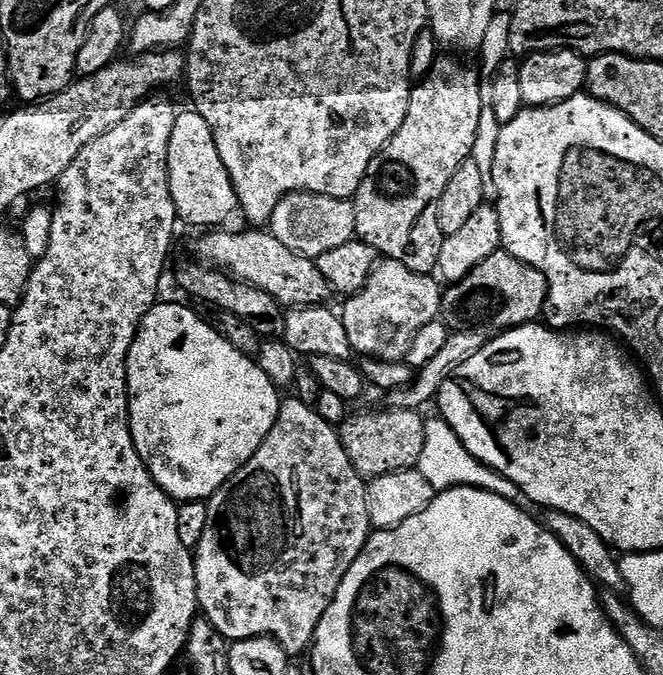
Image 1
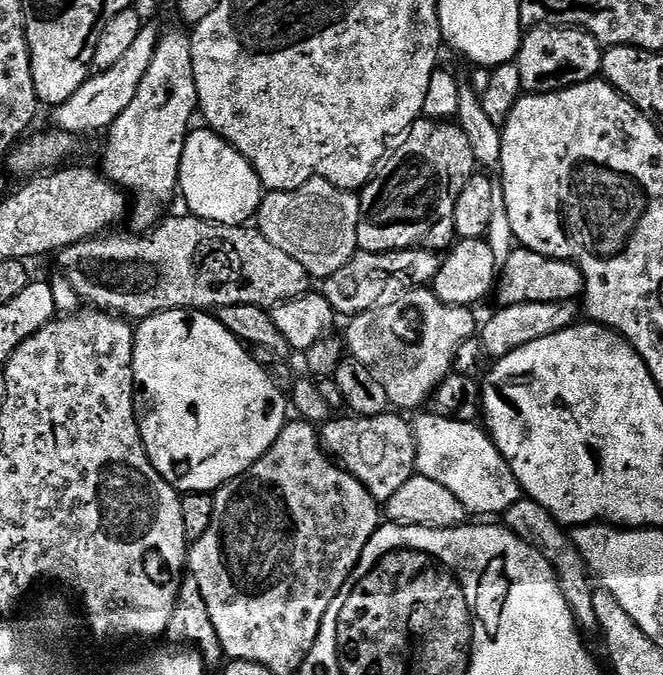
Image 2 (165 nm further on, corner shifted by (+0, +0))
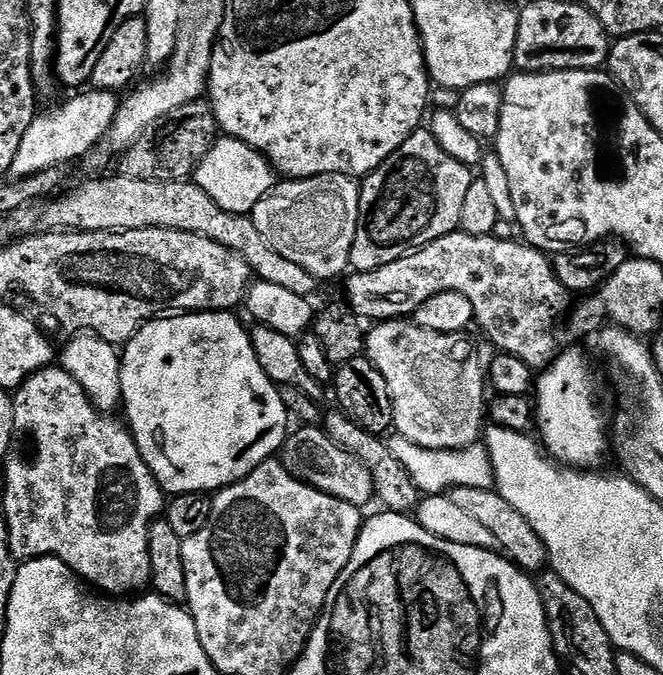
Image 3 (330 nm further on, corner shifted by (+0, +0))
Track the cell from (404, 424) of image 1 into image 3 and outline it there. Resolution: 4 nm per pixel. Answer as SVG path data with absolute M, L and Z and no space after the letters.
M300 426L297 429L285 440L282 449L282 463L294 478L334 498L342 498L342 502L350 502L359 509L363 509L364 504L373 503L376 494L374 482L370 470L366 470L361 460L340 449L323 427Z

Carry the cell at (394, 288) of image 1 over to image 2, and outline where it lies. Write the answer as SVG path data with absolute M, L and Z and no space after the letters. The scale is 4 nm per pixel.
M428 286L405 292L408 292L405 296L400 296L397 300L389 299L368 312L359 312L347 321L346 348L351 359L362 362L362 366L366 366L366 370L378 378L379 384L386 390L389 405L396 410L416 408L419 404L427 405L436 387L453 371L454 357L462 342L473 339L478 332L478 320L476 324L472 308L442 302Z

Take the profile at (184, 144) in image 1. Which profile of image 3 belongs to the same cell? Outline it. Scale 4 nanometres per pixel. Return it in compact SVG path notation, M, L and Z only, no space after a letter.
M220 138L197 166L194 182L206 190L206 194L210 194L210 198L214 198L222 210L247 216L254 210L254 206L258 206L261 198L276 187L278 176L261 152L254 151L241 140Z

